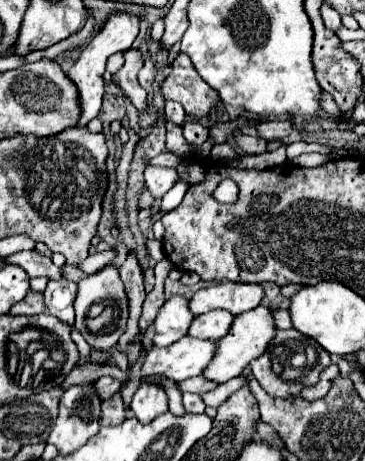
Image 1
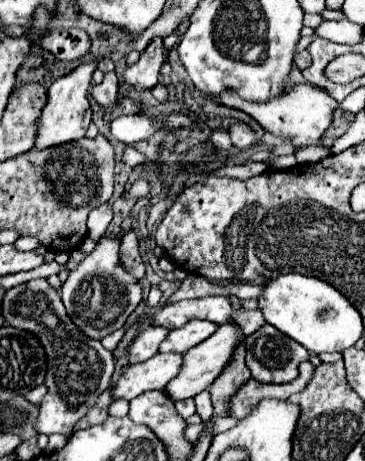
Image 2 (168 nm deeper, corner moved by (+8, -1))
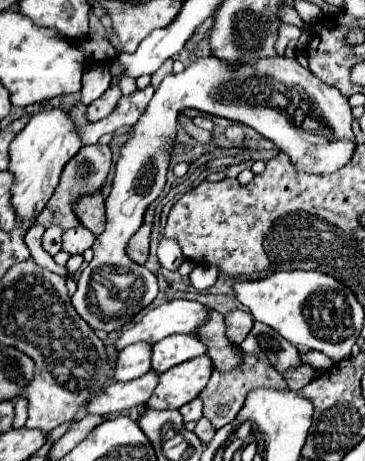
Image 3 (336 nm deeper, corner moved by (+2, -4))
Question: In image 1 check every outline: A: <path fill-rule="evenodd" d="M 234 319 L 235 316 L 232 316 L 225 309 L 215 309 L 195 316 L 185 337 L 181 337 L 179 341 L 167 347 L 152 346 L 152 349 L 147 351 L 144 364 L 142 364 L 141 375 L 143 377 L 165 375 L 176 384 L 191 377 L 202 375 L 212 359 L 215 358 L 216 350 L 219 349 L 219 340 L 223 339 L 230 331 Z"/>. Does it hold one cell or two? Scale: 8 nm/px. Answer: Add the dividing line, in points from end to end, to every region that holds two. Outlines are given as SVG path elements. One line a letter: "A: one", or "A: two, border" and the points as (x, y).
A: two, border (188, 334), (203, 338), (218, 341)

